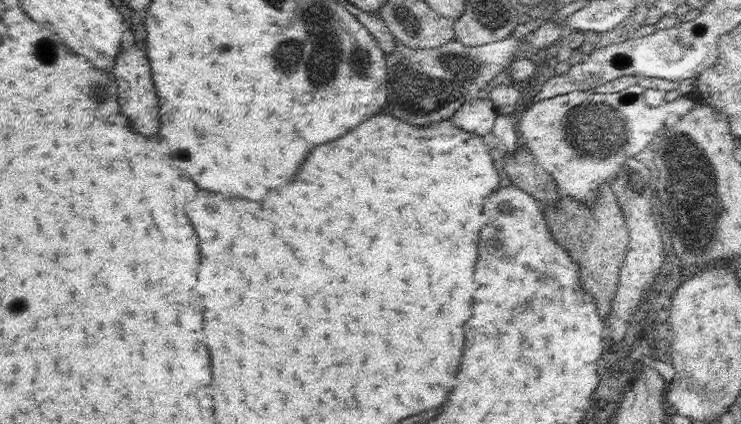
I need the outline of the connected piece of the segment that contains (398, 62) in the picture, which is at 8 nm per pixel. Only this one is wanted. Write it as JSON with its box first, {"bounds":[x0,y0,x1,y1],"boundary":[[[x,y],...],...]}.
{"bounds":[386,35,527,126],"boundary":[[[510,35],[501,41],[494,41],[476,47],[466,46],[455,39],[439,46],[438,48],[412,49],[395,40],[395,51],[386,57],[387,64],[387,102],[388,110],[416,126],[424,126],[429,122],[446,120],[466,102],[476,99],[484,89],[488,89],[492,80],[508,70],[514,61],[514,52],[520,48],[521,43],[527,38],[515,39]]]}

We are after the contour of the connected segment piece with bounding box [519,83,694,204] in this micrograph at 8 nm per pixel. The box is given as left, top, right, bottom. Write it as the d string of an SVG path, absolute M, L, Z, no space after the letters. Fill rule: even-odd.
M637 83L614 94L594 96L592 90L573 91L530 103L520 121L519 130L522 133L520 139L528 145L529 151L539 165L554 177L560 197L571 196L578 202L595 204L594 200L599 195L599 186L605 182L610 184L615 182L622 165L630 157L636 156L646 146L653 146L653 143L658 141L657 132L664 126L666 118L672 118L672 115L686 116L694 106L692 100L678 98L674 102L652 108L646 104L644 93L645 88ZM579 105L584 105L584 110L574 107Z

